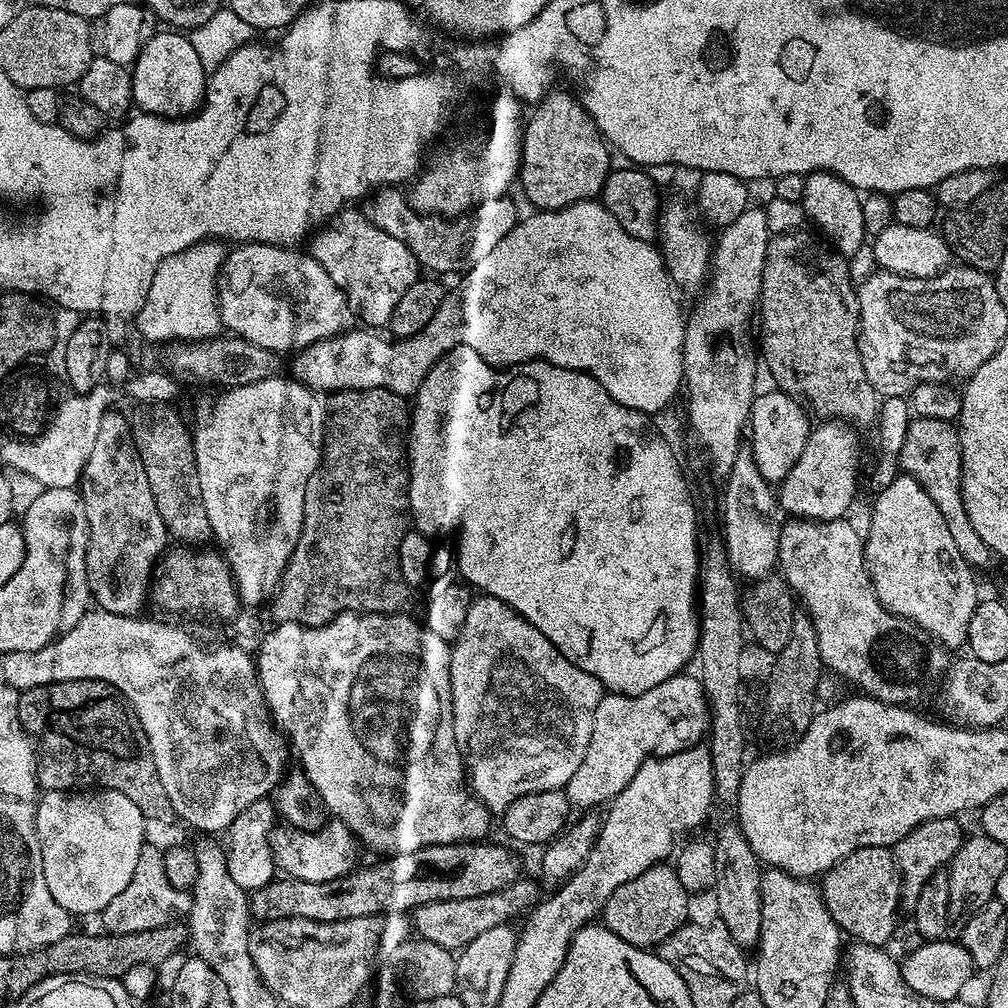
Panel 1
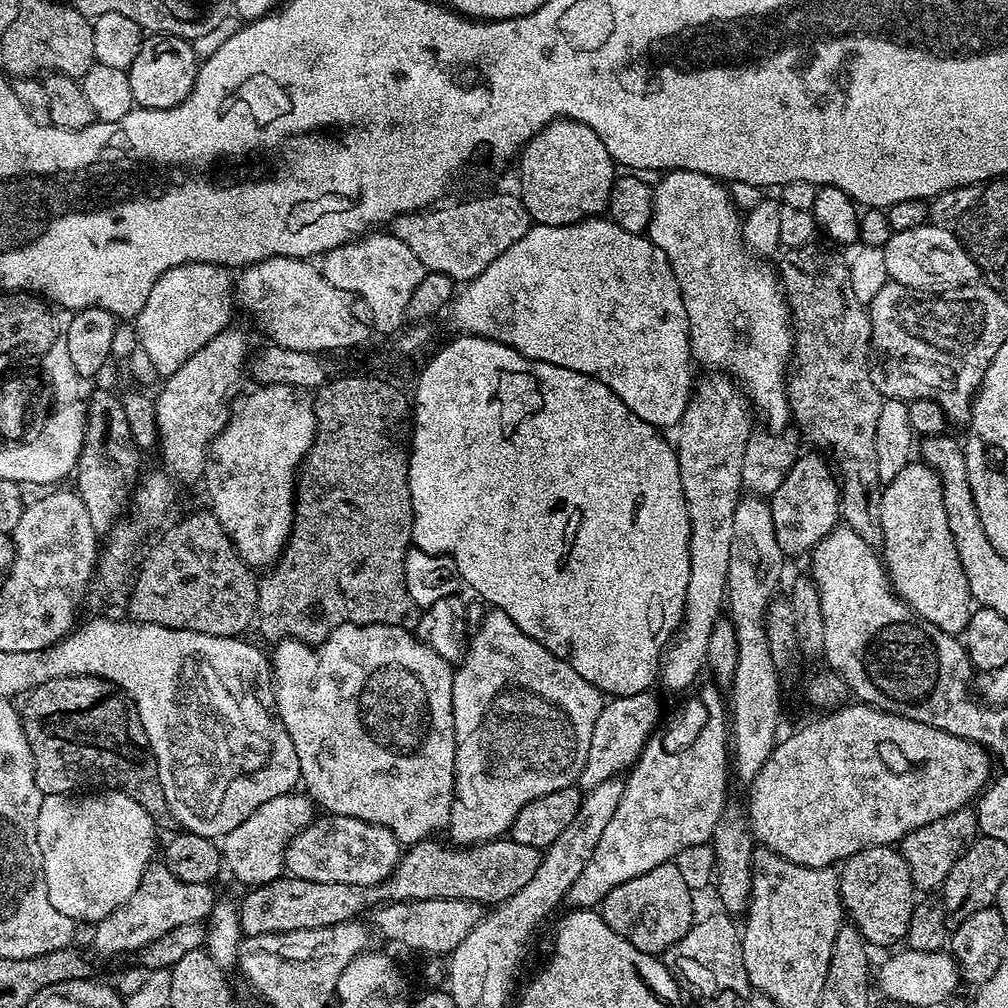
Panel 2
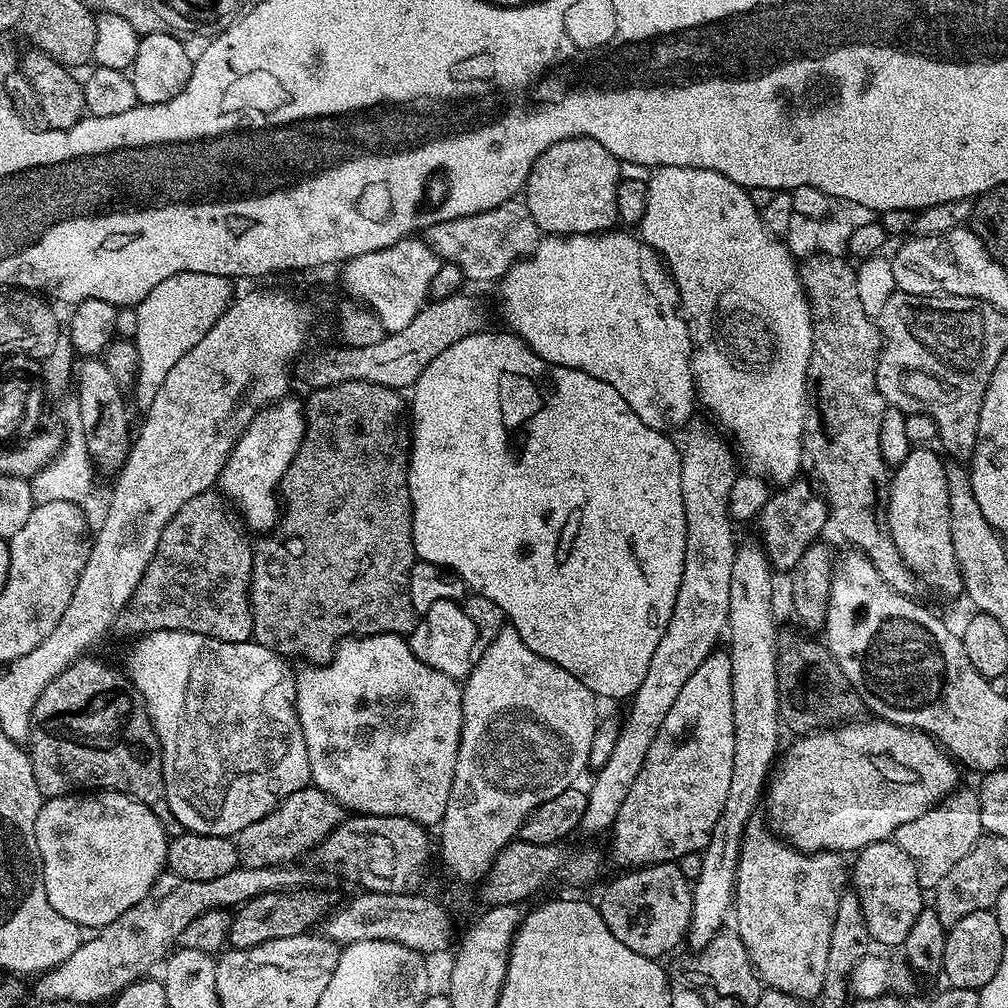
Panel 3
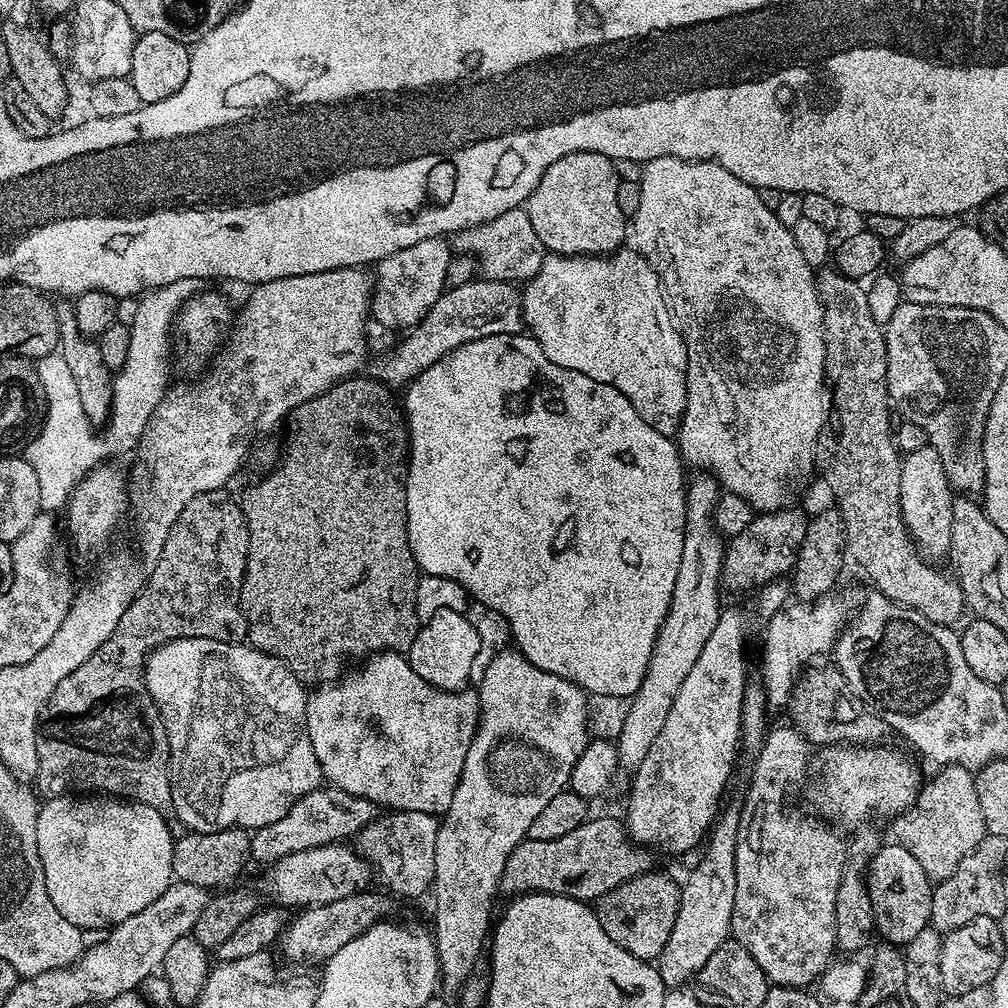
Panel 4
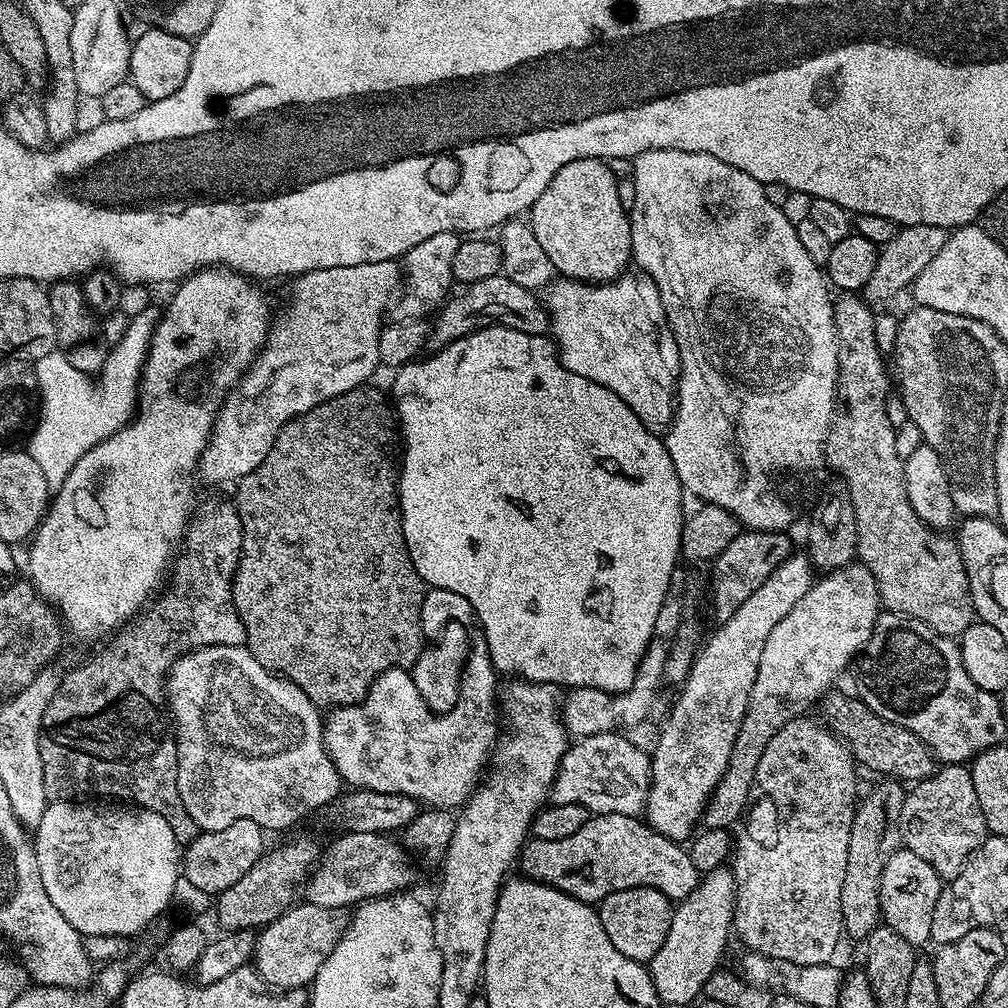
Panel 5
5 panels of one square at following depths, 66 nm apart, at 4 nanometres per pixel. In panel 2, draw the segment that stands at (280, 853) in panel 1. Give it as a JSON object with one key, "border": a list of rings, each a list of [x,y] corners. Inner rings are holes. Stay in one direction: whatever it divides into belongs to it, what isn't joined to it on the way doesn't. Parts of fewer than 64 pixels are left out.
{"border":[[[320,814],[309,828],[303,828],[288,843],[284,866],[291,875],[306,878],[310,882],[374,885],[392,875],[401,855],[402,845],[388,828],[349,816]]]}

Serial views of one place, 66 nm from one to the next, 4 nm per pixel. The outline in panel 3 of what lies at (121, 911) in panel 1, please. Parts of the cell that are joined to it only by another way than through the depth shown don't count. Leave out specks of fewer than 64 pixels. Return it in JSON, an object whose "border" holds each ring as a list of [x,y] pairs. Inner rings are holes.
{"border":[[[237,866],[234,870],[230,870],[230,874],[222,874],[222,878],[214,878],[207,886],[202,882],[190,882],[186,878],[178,878],[173,872],[165,871],[156,879],[156,885],[148,891],[146,898],[142,898],[142,902],[138,902],[133,908],[126,910],[126,914],[114,918],[114,922],[110,922],[105,928],[89,935],[92,937],[89,940],[87,937],[81,942],[78,950],[74,950],[74,954],[70,958],[66,958],[66,962],[62,962],[57,968],[45,971],[37,979],[41,979],[36,984],[37,998],[40,1000],[69,1000],[72,1004],[86,1004],[90,1000],[104,1000],[107,996],[107,1000],[115,998],[131,983],[145,974],[151,973],[153,971],[151,968],[156,963],[157,967],[167,957],[173,944],[182,934],[182,930],[186,930],[186,926],[190,926],[190,922],[194,922],[194,918],[198,918],[198,914],[209,912],[212,908],[228,910],[233,906],[245,904],[247,900],[258,894],[295,890],[307,885],[309,883],[307,870],[296,867],[245,868]]]}

